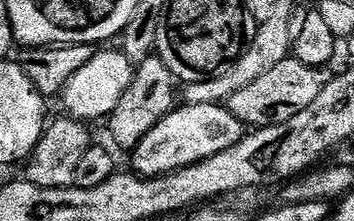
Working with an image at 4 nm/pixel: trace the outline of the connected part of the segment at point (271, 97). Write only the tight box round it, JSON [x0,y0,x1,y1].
[225,57,328,128]

